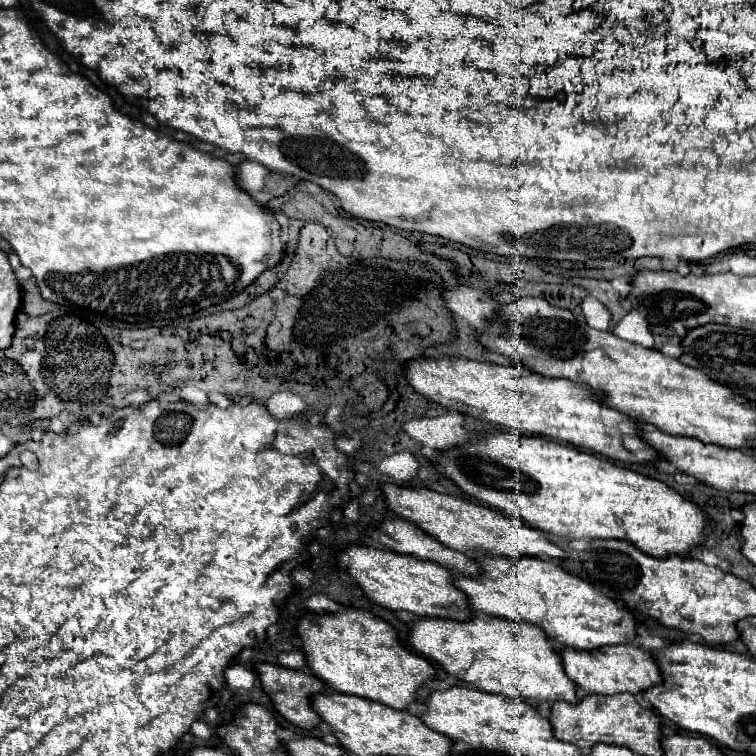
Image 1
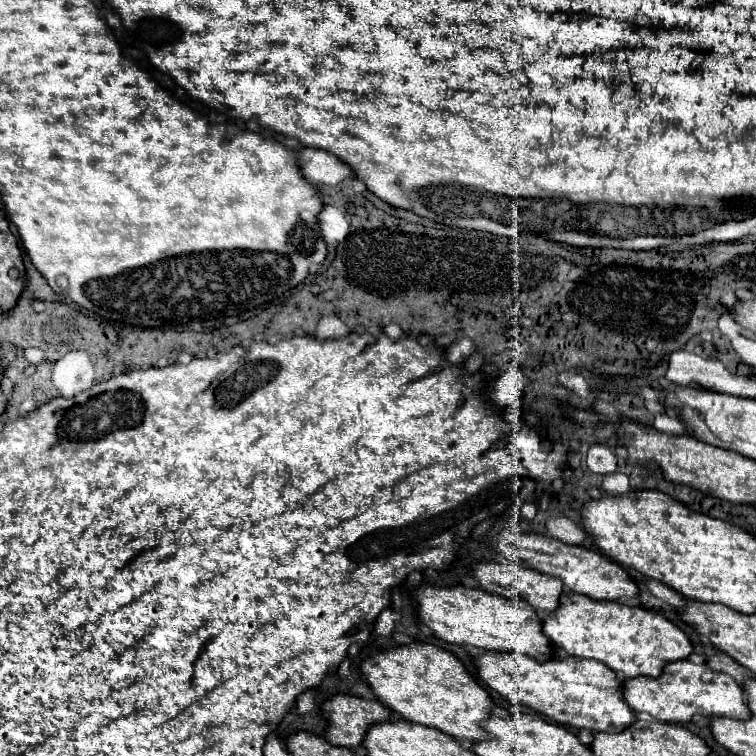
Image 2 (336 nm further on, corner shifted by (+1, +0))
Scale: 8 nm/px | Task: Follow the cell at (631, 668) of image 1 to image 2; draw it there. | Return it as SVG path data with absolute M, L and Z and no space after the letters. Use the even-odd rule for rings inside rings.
M688 659L668 663L658 679L634 677L632 681L626 681L622 693L626 703L634 711L648 713L650 717L662 723L688 723L694 715L702 715L706 719L732 717L742 721L750 717L744 689L730 675L715 673L706 663L696 664Z

